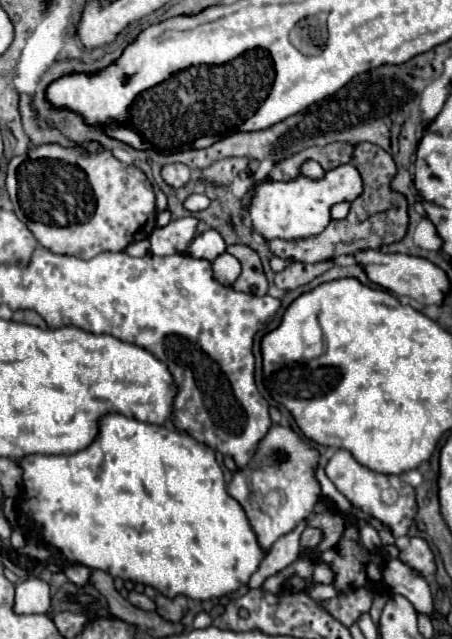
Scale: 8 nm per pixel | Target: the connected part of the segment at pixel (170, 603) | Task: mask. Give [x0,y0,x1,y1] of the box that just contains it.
[145,588,187,622]

